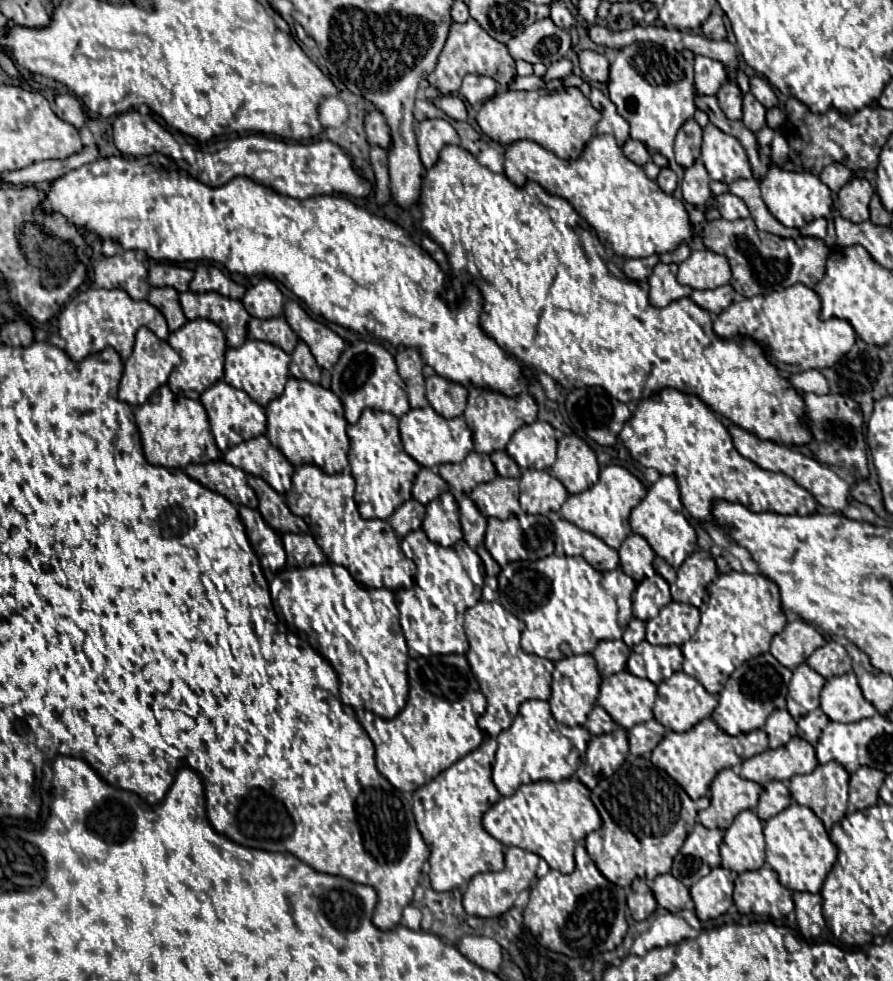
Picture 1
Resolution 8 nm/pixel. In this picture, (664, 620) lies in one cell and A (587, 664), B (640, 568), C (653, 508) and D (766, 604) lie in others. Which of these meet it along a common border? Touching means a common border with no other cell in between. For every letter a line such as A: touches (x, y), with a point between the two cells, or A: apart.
A: apart
B: apart
C: apart
D: touches (696, 629)

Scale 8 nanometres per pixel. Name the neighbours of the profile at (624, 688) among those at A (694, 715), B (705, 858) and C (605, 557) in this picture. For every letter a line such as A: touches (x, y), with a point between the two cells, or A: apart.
A: touches (654, 701)
B: apart
C: apart

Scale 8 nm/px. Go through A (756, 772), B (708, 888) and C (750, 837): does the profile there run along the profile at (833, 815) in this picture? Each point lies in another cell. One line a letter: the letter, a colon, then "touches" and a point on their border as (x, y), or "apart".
A: touches (802, 773)
B: apart
C: apart

